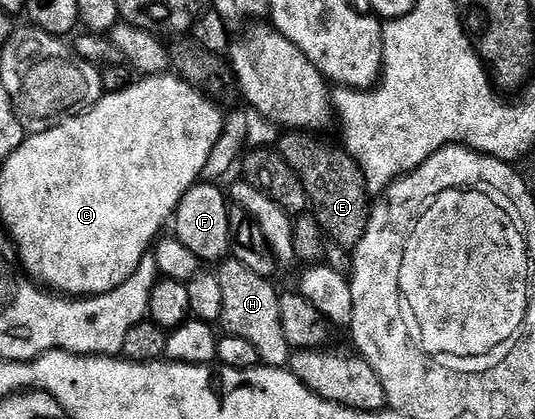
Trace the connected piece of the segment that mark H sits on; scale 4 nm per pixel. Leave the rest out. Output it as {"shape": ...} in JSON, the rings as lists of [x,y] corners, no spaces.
{"shape":[[[225,260],[216,267],[216,285],[221,285],[221,318],[225,321],[225,330],[231,334],[239,334],[255,344],[255,352],[259,352],[261,362],[267,366],[288,367],[291,347],[284,335],[283,320],[280,319],[281,294],[261,274],[256,274],[245,262],[229,262]]]}

